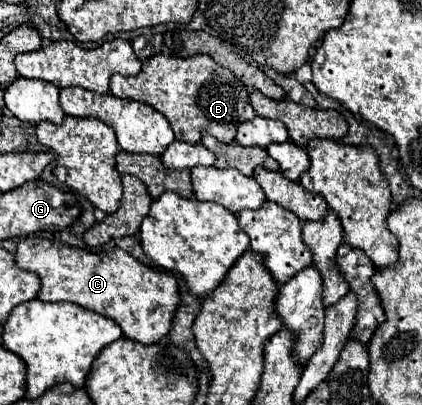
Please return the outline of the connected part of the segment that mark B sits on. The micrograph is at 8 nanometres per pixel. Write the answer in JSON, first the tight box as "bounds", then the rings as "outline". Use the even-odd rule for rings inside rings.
{"bounds":[110,54,256,144],"outline":[[[156,54],[144,62],[140,74],[110,78],[110,92],[118,98],[146,102],[164,114],[176,134],[176,140],[198,144],[200,134],[206,130],[220,142],[234,142],[236,128],[254,118],[256,112],[248,102],[246,86],[232,74],[232,70],[216,64],[208,54],[176,58]]]}

